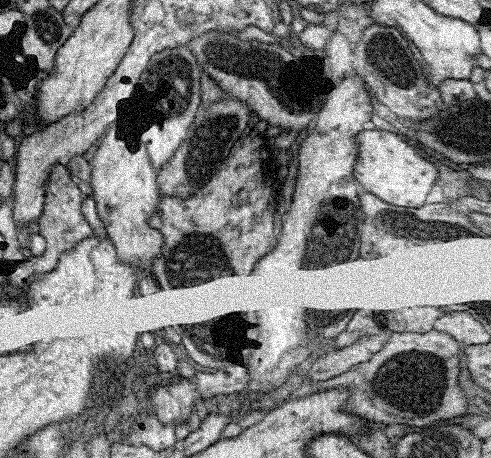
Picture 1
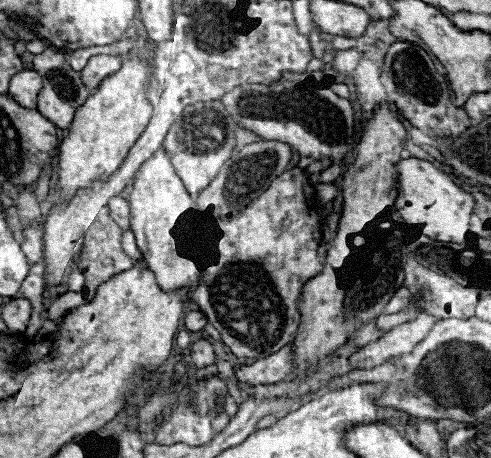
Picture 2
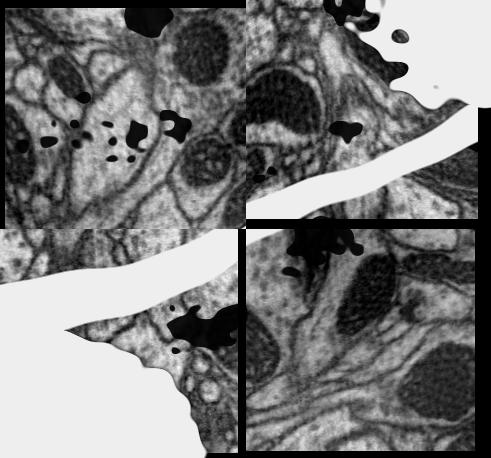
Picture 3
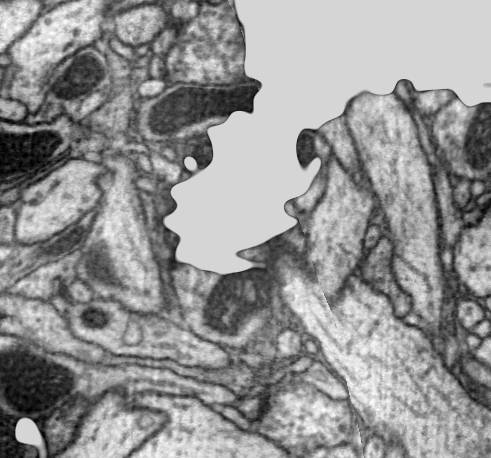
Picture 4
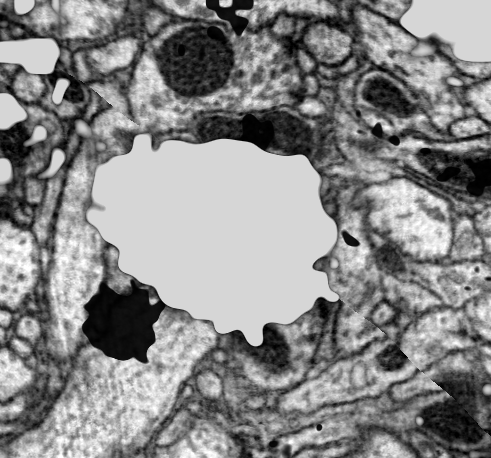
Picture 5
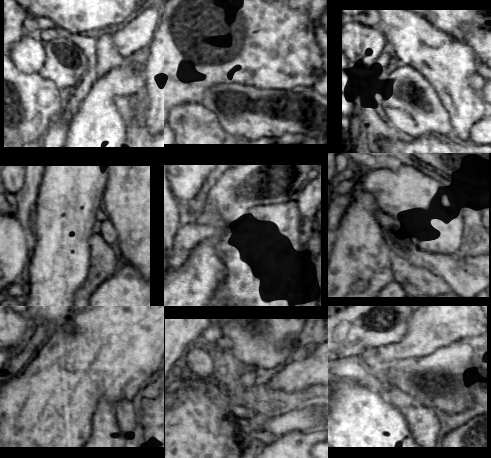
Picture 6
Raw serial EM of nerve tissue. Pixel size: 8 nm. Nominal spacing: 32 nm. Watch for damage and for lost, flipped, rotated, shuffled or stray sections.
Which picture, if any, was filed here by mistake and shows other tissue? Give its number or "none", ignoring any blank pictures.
none

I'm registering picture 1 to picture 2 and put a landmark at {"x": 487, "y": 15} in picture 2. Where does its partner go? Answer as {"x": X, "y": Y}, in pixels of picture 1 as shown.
{"x": 469, "y": 6}

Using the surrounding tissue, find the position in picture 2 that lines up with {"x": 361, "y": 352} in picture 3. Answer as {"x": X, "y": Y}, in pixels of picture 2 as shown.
{"x": 372, "y": 330}

